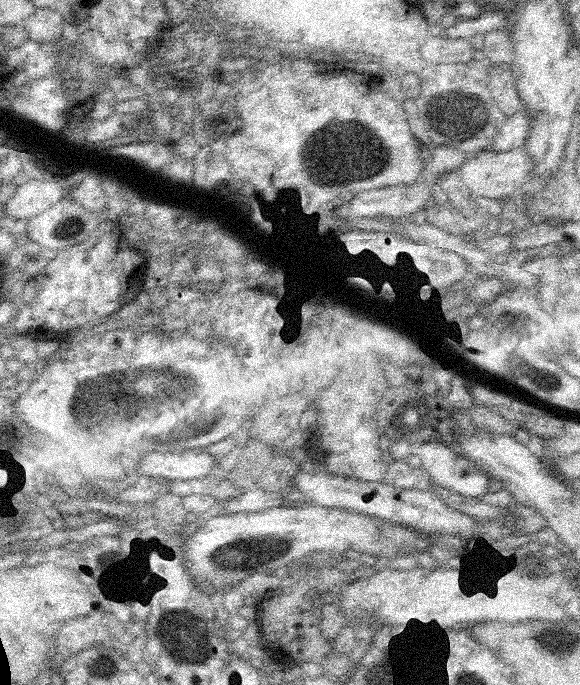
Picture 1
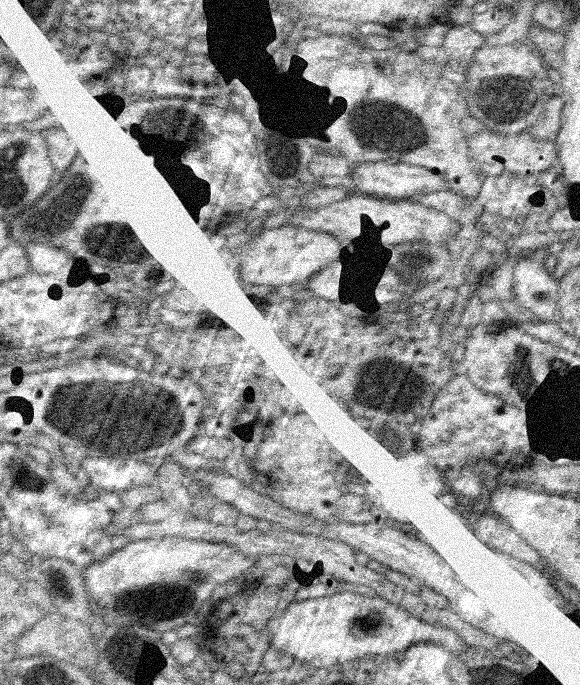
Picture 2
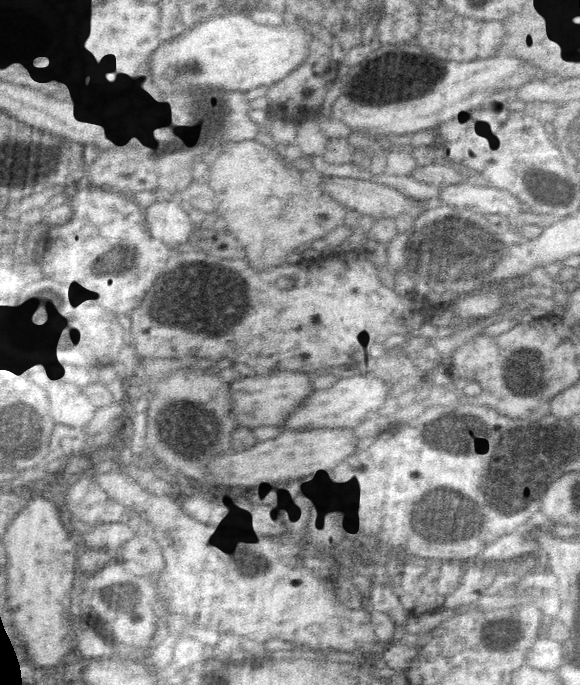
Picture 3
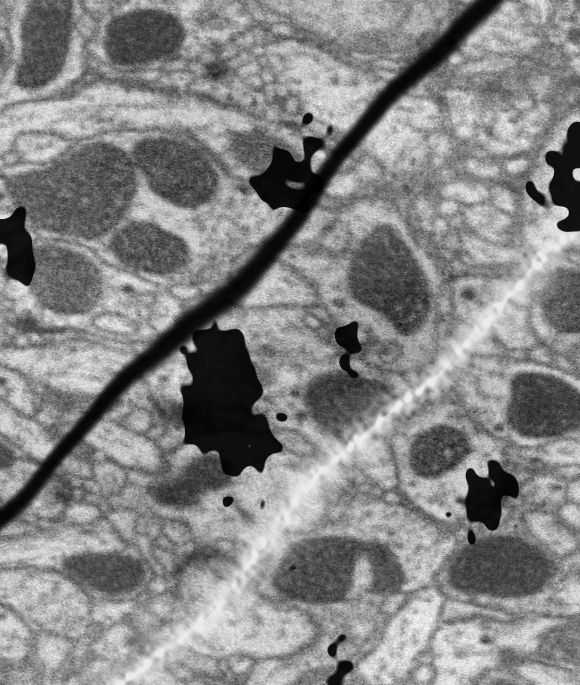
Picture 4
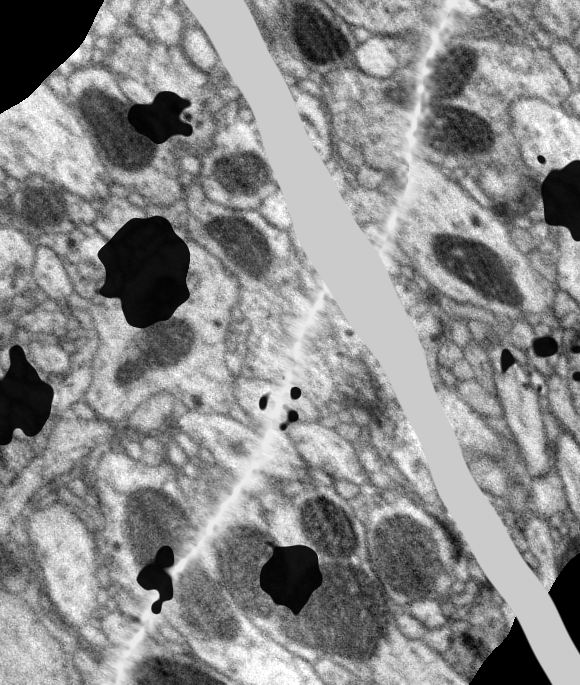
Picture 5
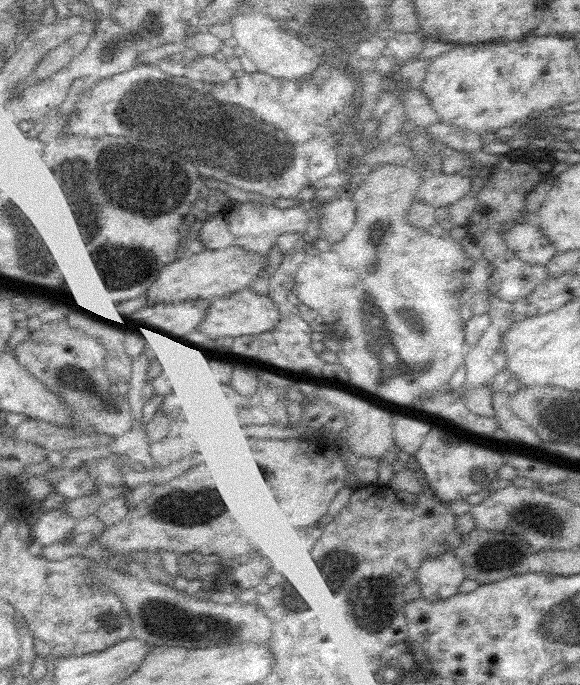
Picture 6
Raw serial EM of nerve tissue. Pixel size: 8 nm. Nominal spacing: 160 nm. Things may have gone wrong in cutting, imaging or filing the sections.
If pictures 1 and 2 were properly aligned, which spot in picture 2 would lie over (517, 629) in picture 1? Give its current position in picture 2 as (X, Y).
(465, 664)

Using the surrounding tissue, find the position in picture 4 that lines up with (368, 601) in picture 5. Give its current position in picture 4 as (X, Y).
(54, 222)

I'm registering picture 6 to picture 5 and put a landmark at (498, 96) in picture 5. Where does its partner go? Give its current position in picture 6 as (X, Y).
(312, 640)

